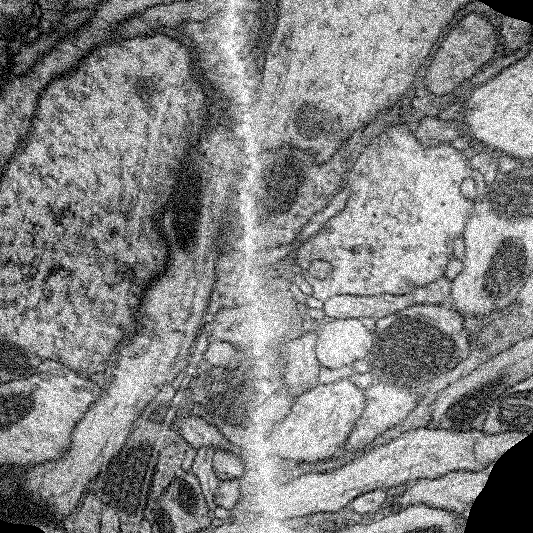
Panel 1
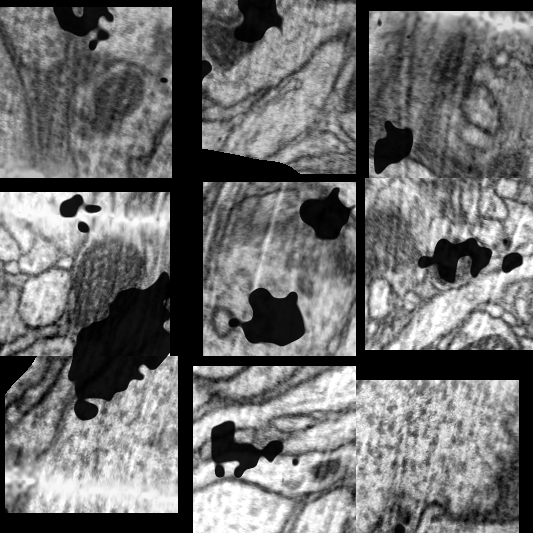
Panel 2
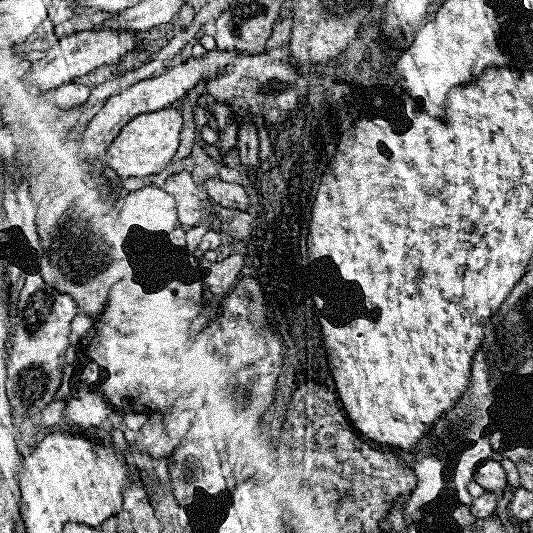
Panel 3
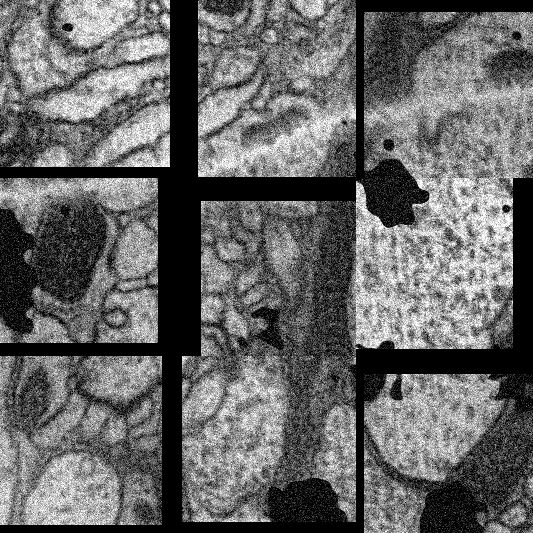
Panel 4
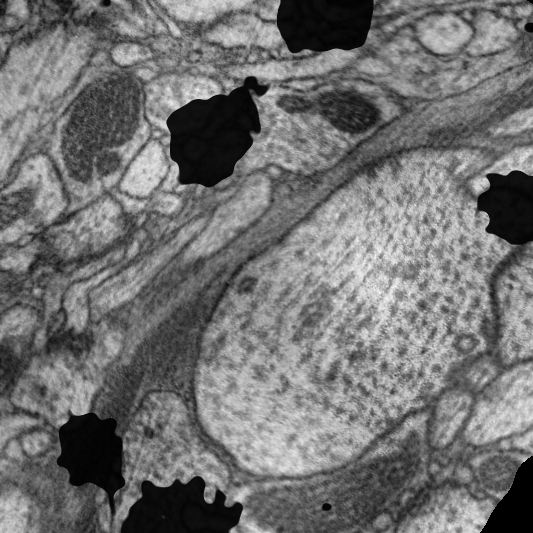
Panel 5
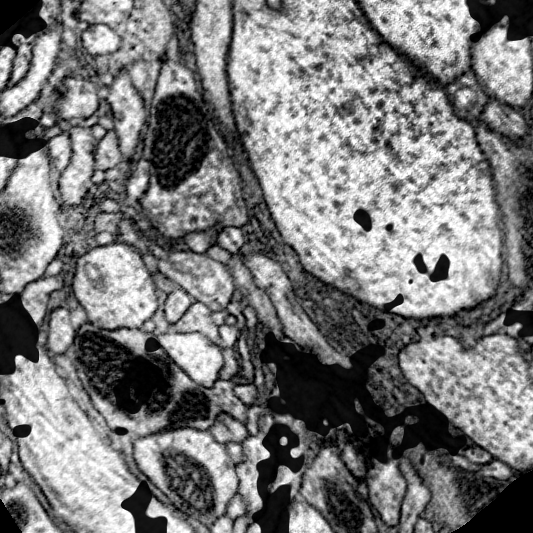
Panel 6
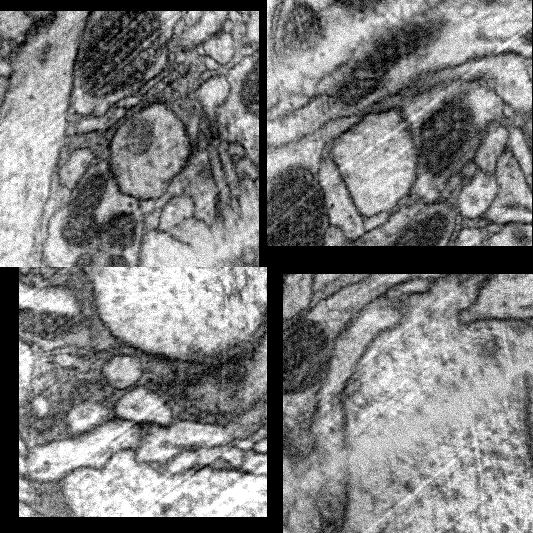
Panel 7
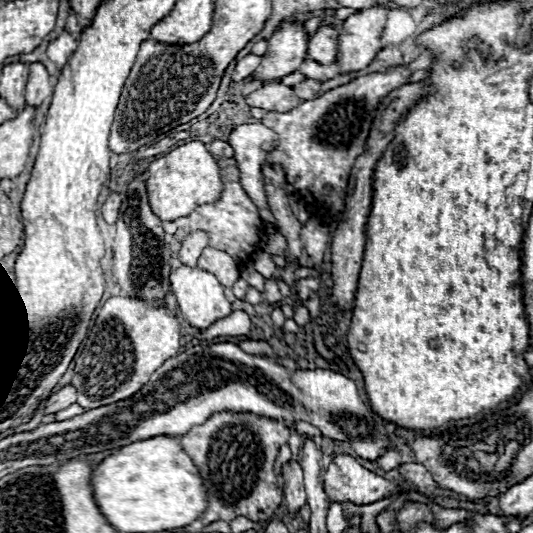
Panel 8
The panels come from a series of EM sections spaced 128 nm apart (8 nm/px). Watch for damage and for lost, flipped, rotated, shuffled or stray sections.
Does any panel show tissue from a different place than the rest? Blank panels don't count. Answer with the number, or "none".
none

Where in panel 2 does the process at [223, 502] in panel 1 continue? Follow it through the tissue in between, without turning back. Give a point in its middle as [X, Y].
[489, 233]

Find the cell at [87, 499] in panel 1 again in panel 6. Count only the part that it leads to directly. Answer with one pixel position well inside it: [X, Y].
[111, 0]

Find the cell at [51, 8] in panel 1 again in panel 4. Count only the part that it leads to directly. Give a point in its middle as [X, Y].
[515, 517]

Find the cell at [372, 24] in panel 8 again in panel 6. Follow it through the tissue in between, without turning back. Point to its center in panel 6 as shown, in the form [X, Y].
[128, 107]

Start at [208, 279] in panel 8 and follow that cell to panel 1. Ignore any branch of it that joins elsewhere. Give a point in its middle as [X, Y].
[339, 340]

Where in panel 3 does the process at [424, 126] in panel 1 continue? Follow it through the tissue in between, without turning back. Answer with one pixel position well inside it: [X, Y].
[162, 434]

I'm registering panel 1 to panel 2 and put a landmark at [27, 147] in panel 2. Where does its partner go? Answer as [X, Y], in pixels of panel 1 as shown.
[190, 225]

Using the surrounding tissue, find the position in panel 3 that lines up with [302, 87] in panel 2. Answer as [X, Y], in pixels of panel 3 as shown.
[410, 13]

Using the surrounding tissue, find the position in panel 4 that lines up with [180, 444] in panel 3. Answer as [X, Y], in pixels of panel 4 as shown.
[194, 446]

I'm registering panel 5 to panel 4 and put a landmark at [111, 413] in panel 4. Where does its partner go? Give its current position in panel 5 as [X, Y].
[25, 275]

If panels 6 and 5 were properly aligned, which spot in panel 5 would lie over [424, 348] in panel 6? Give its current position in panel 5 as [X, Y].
[177, 410]

